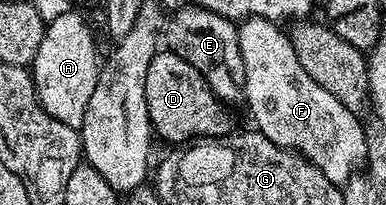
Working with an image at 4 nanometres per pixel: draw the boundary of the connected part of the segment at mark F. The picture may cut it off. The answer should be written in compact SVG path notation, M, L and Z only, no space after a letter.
M249 16L247 19L243 20L238 27L238 35L239 35L239 47L244 63L244 71L245 71L245 81L244 81L244 103L247 103L250 113L255 121L253 123L257 130L261 135L264 135L268 140L274 141L276 145L279 147L284 147L288 150L293 150L304 156L304 158L311 161L312 164L315 165L316 168L319 169L320 172L323 173L324 176L330 180L331 183L335 183L337 185L342 185L348 181L356 172L357 169L365 162L367 155L367 141L366 141L366 133L365 126L363 122L360 120L357 121L357 114L352 112L350 109L346 108L346 105L342 103L342 101L338 101L336 97L332 93L326 91L326 89L322 88L318 82L314 81L312 77L310 77L309 73L307 73L306 69L303 68L302 63L298 60L297 53L294 51L293 43L291 40L291 36L286 32L282 32L279 28L280 25L276 24L273 20L266 18L258 18L256 16Z

